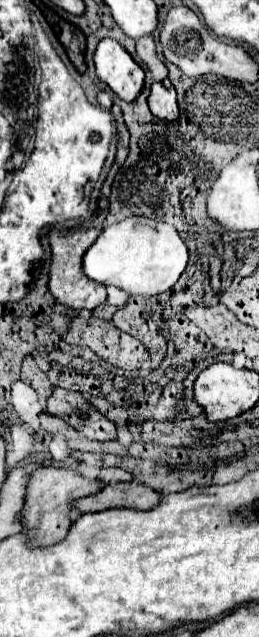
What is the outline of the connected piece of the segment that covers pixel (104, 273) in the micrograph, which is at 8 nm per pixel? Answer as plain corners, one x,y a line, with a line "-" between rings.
132,216
106,226
84,254
84,274
98,284
112,284
132,296
156,296
168,292
186,270
188,248
176,228
152,218

